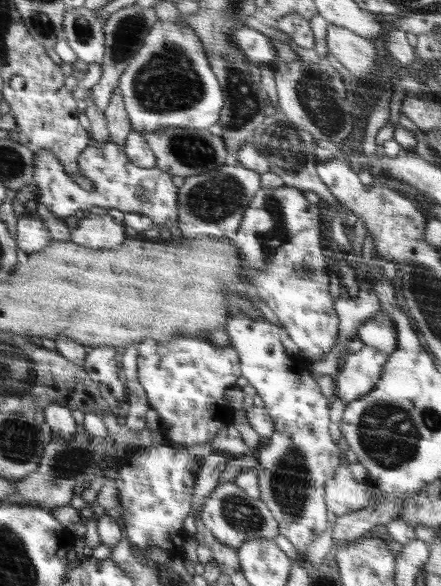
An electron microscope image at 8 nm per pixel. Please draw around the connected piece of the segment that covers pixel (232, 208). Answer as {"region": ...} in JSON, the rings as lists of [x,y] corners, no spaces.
{"region":[[[223,164],[217,169],[193,177],[185,177],[184,184],[177,191],[177,208],[179,208],[179,230],[185,238],[213,237],[232,239],[239,230],[241,218],[253,196],[261,189],[261,174],[243,165]]]}

